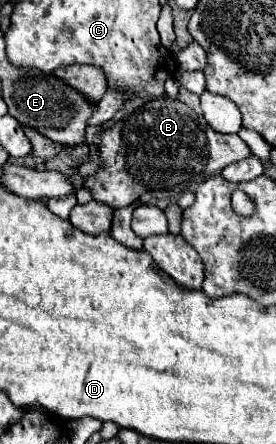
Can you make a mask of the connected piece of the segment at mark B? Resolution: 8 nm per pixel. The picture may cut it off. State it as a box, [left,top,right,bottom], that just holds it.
[82,99,250,209]

